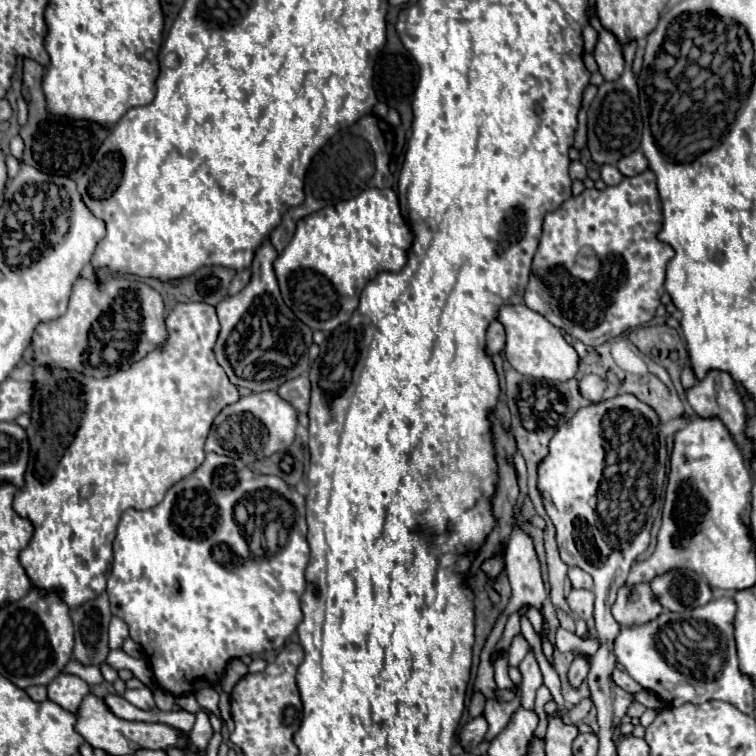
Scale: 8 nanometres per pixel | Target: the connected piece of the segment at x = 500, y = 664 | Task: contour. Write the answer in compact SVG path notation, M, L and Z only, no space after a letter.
M506 658L496 660L496 664L494 664L494 680L496 680L498 688L506 688L506 690L514 688L512 680L508 678L508 662L506 662Z

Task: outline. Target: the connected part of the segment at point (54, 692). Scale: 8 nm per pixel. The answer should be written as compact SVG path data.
M60 674L52 684L48 686L48 700L60 704L68 712L78 712L82 700L88 696L88 684L80 680L78 676Z

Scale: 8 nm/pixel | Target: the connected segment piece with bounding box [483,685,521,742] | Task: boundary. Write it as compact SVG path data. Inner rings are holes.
M517 685L517 687L515 698L506 704L498 702L496 699L488 699L486 701L483 715L488 722L489 729L484 741L490 742L497 736L506 727L512 714L520 707L521 687L520 685Z

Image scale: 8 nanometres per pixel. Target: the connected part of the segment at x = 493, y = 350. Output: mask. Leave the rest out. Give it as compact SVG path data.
M494 320L486 334L486 354L488 356L498 354L502 348L504 348L504 328L498 320Z

